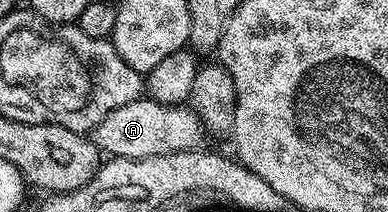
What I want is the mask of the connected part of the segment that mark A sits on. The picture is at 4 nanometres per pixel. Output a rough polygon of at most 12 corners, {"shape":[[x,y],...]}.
{"shape":[[142,98],[107,114],[91,139],[138,160],[200,149],[185,104]]}

